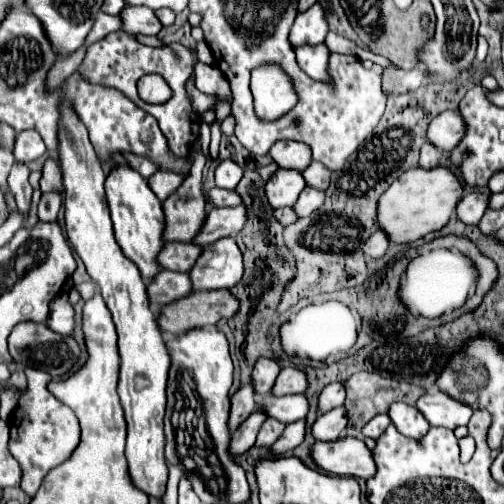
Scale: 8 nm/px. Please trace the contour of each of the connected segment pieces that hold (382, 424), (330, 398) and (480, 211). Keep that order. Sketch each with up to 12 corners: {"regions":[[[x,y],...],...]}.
{"regions":[[[376,415],[364,425],[366,437],[378,439],[390,425],[388,415]],[[342,383],[324,387],[318,411],[328,413],[346,399]],[[472,191],[456,205],[456,215],[466,225],[478,225],[488,195]]]}

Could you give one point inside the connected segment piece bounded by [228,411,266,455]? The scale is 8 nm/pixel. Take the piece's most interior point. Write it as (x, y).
(243, 439)

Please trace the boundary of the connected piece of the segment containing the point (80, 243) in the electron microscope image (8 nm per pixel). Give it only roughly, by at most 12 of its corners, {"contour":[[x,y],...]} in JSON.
{"contour":[[60,103],[64,229],[114,317],[134,487],[162,499],[170,355],[114,239],[106,173]]}

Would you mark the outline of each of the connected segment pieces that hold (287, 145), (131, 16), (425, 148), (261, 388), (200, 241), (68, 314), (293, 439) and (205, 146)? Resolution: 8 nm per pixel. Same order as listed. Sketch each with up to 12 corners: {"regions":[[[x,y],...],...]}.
{"regions":[[[278,141],[268,155],[280,169],[304,171],[312,161],[310,147]],[[126,5],[122,29],[136,35],[158,35],[162,29],[148,7]],[[432,143],[422,145],[418,165],[434,169],[438,151]],[[258,359],[252,371],[256,395],[268,395],[280,373],[274,359]],[[246,207],[210,209],[192,243],[204,247],[234,237]],[[62,293],[50,303],[48,327],[60,335],[74,329],[74,309]],[[304,421],[286,425],[270,447],[272,455],[284,455],[304,441]],[[200,125],[199,141],[204,157],[210,161],[210,125]]]}

